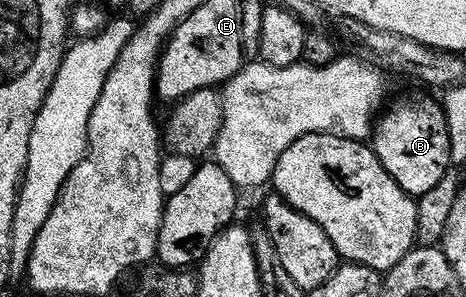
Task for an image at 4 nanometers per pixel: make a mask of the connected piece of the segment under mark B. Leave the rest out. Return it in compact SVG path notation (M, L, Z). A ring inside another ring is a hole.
M404 100L396 104L384 117L375 121L370 137L370 147L382 166L413 198L426 194L450 171L450 135L444 110L435 100Z

